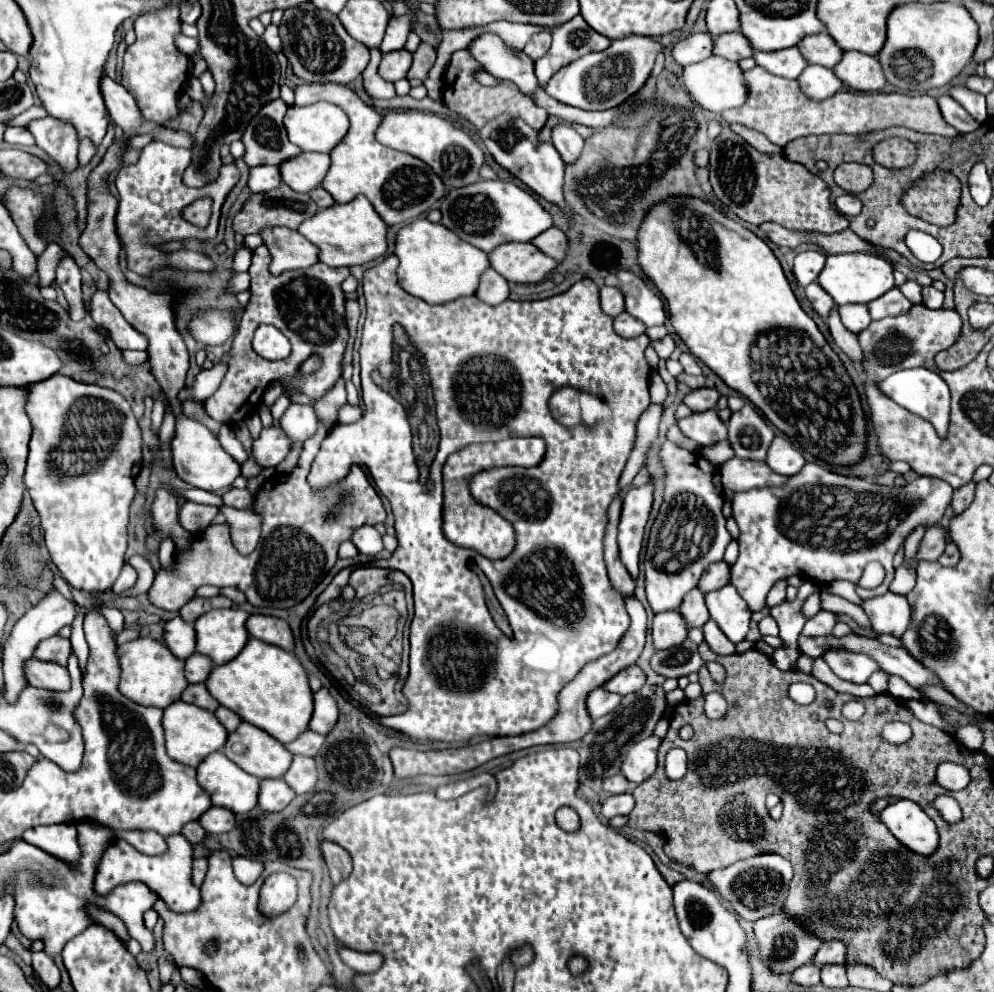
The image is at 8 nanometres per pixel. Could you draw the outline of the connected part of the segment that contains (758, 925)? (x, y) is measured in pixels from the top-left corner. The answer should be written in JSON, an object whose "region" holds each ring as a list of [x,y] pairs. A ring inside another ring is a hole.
{"region":[[[783,912],[753,922],[753,932],[755,932],[761,962],[777,976],[793,972],[799,966],[811,962],[811,958],[815,956],[815,950],[819,950],[819,946],[823,944],[813,934],[807,934],[807,930],[803,930],[799,924],[795,924],[795,920],[787,918],[787,914]]]}

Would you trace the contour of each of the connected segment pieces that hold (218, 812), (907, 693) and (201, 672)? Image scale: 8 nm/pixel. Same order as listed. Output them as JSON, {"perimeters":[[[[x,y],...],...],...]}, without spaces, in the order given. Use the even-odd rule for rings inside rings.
{"perimeters":[[[[211,806],[211,810],[207,810],[207,814],[199,818],[199,822],[209,834],[225,834],[235,828],[235,814],[227,808]]],[[[891,676],[889,678],[889,694],[893,696],[895,694],[895,698],[899,698],[899,700],[919,700],[919,702],[931,702],[929,698],[925,698],[923,694],[919,694],[919,690],[915,690],[915,688],[911,688],[905,680],[901,680],[899,676]]],[[[195,652],[191,658],[185,660],[185,676],[191,684],[197,684],[197,682],[205,682],[213,670],[213,662],[211,658]]]]}

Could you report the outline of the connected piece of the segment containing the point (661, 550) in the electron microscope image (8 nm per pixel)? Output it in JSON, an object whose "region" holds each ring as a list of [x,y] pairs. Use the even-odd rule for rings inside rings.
{"region":[[[663,442],[659,460],[665,468],[665,492],[645,546],[643,566],[649,606],[653,612],[667,612],[679,608],[683,596],[697,586],[709,564],[723,560],[723,552],[733,538],[725,528],[725,516],[721,512],[723,486],[719,466],[673,442]]]}

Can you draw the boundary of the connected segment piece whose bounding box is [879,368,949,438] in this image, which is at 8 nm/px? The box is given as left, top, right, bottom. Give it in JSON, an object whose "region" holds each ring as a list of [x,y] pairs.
{"region":[[[927,368],[901,370],[901,372],[895,372],[895,374],[887,376],[879,384],[879,388],[889,398],[893,398],[897,404],[901,404],[903,408],[907,408],[907,410],[923,416],[925,420],[929,420],[935,426],[935,430],[941,438],[947,436],[947,428],[949,428],[949,388],[937,372],[927,370]]]}

